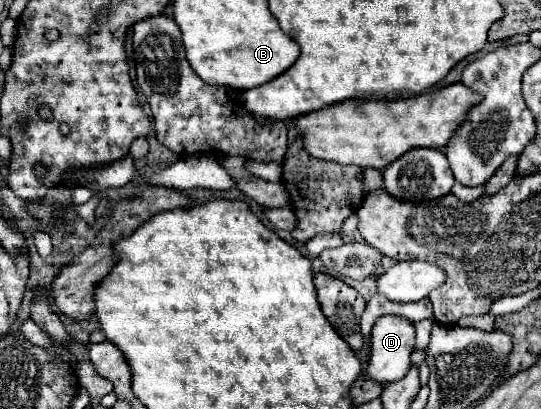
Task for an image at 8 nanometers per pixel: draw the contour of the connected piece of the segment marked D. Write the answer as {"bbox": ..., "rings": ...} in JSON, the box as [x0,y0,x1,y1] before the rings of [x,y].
{"bbox":[367,317,415,383],"rings":[[[379,317],[371,331],[371,357],[367,367],[367,377],[379,383],[391,383],[411,369],[411,353],[415,349],[415,329],[413,321],[405,317]]]}

